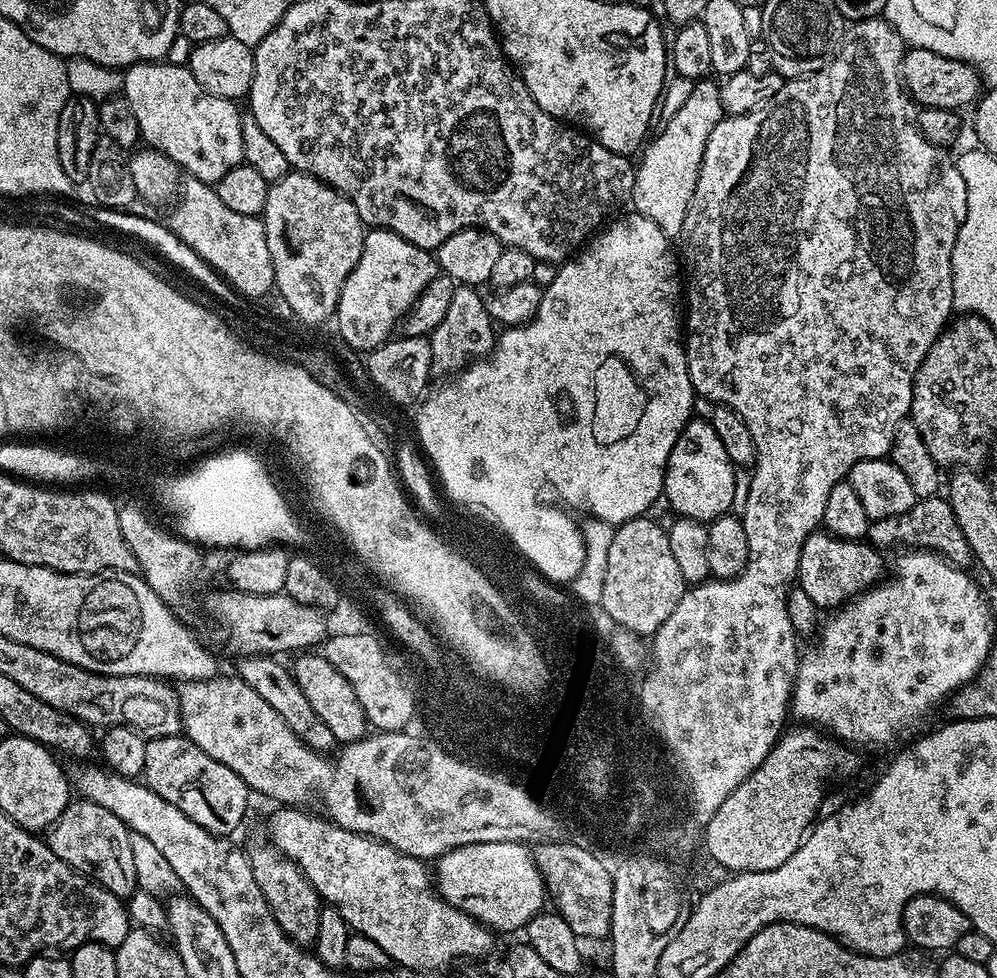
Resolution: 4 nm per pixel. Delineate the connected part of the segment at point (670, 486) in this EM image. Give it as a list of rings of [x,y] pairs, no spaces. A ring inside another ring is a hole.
[[[693,418],[682,430],[678,442],[674,442],[674,450],[670,450],[668,465],[664,468],[663,499],[668,499],[677,517],[714,521],[732,512],[736,471],[712,423]]]

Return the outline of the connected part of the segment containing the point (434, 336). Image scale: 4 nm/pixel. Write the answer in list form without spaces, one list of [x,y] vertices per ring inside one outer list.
[[[457,286],[454,299],[442,317],[442,322],[438,322],[438,326],[428,337],[433,373],[455,374],[469,362],[489,355],[496,347],[498,332],[494,327],[492,315],[488,313],[485,297],[480,297],[476,292],[479,291],[472,286]]]

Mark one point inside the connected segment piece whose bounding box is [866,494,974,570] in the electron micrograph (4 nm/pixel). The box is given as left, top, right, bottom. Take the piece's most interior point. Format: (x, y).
(929, 525)

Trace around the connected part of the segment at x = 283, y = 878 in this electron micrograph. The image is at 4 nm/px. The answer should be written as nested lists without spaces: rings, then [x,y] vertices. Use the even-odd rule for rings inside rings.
[[[264,842],[257,848],[247,849],[246,855],[252,867],[254,882],[258,882],[262,898],[266,898],[278,926],[282,926],[284,933],[297,946],[315,945],[318,938],[318,914],[322,907],[316,887],[290,857],[285,856],[283,852],[277,852],[271,843]]]

